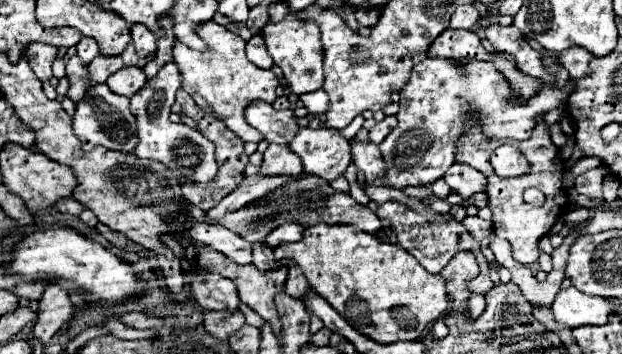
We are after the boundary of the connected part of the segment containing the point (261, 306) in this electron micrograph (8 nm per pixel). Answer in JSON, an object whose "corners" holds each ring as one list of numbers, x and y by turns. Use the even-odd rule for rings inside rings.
{"corners":[[226,261,218,265,216,271,220,275,232,275,232,279,240,287,244,287,244,291,240,291,240,299,250,309,254,309,264,321,270,321,268,325,280,337,282,325,274,305,274,295,284,289,288,279,288,269,280,267,274,271,260,271,254,265,238,265,238,263]]}

